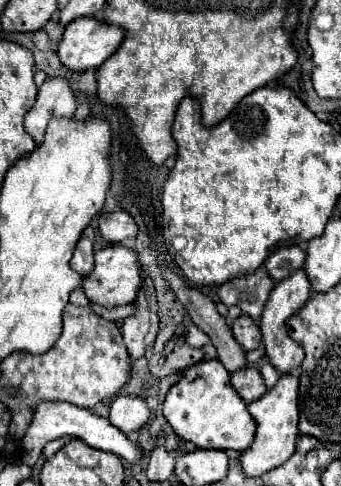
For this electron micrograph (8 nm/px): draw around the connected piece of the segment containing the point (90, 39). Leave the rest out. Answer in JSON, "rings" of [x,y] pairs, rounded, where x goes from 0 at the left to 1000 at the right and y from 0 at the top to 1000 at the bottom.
{"rings":[[[226,37],[191,58],[185,82],[167,95],[167,111],[173,111],[179,128],[208,144],[290,140],[355,95],[361,78],[367,78],[367,62],[355,53],[308,49],[284,37]]]}

